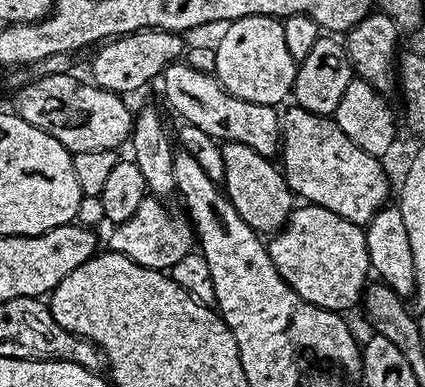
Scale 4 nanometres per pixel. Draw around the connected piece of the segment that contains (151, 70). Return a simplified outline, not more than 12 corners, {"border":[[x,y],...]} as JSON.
{"border":[[146,28],[101,43],[91,83],[129,94],[185,55],[178,32]]}

